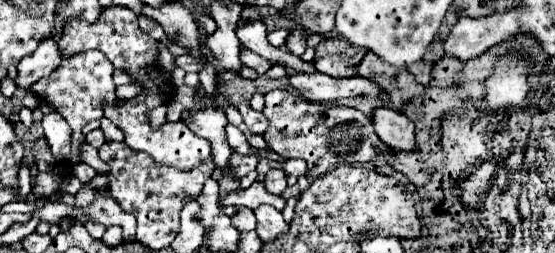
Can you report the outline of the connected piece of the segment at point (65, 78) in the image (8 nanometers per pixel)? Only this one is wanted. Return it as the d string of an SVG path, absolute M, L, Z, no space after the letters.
M90 51L90 53L80 53L78 57L70 57L70 61L62 61L62 65L50 73L48 77L42 77L30 87L36 95L46 97L48 103L54 103L56 111L66 119L66 123L72 127L72 165L78 165L80 159L80 145L84 143L82 127L92 121L102 117L102 101L104 103L118 103L114 95L114 81L112 81L112 65L104 57L104 53Z

